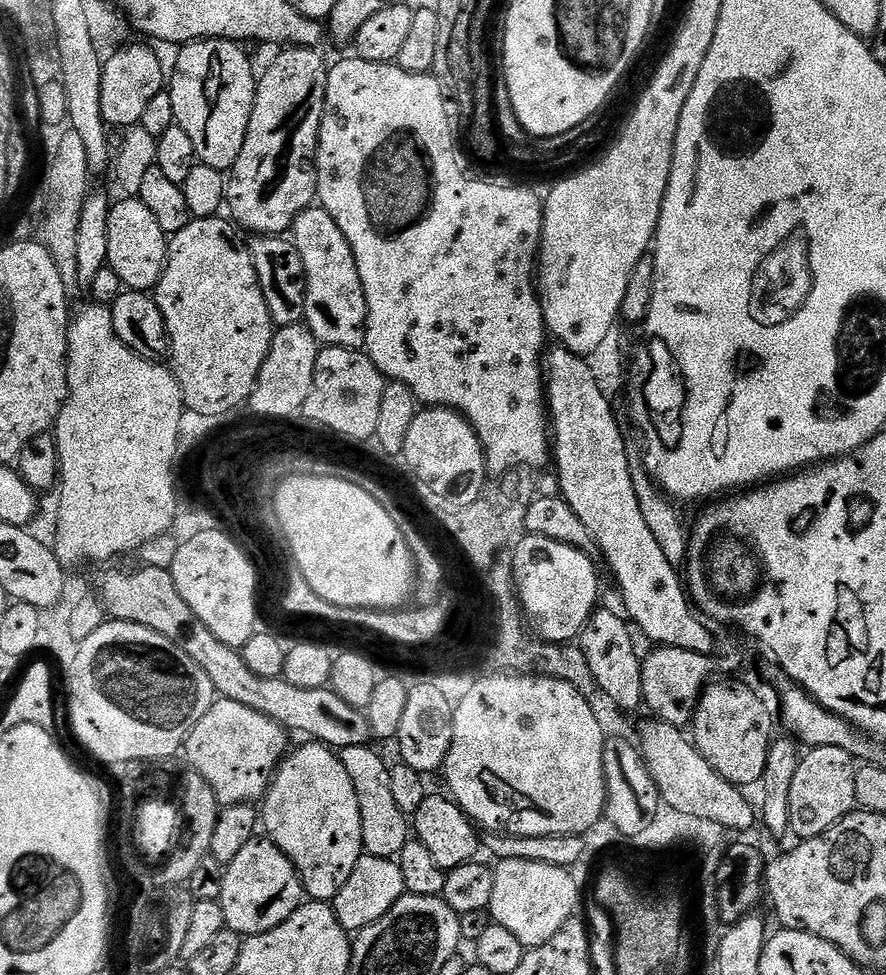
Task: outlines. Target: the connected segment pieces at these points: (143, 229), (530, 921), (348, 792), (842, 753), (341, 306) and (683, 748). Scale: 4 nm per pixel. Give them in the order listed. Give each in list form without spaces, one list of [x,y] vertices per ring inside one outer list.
[[[139,198],[115,201],[110,210],[110,254],[108,267],[122,278],[125,289],[151,293],[162,278],[168,261],[169,233],[158,226],[154,213]]]
[[[499,861],[492,873],[494,894],[490,894],[487,907],[492,914],[492,923],[506,926],[506,930],[522,942],[525,950],[550,942],[550,938],[554,938],[554,934],[577,915],[580,888],[572,874],[567,868],[546,866],[542,862]]]
[[[304,742],[301,748],[293,747],[281,760],[272,783],[262,801],[262,828],[267,839],[272,840],[290,858],[304,883],[307,899],[312,902],[330,902],[346,886],[346,878],[358,866],[358,858],[365,855],[362,842],[362,810],[358,810],[358,794],[354,794],[354,782],[346,774],[339,755],[327,744]]]
[[[838,746],[808,748],[798,762],[794,782],[790,787],[789,829],[803,842],[828,833],[842,818],[857,811],[854,798],[854,778],[858,767],[857,757]]]
[[[313,206],[292,223],[290,239],[302,254],[306,274],[306,310],[304,320],[321,345],[333,348],[364,348],[364,329],[368,327],[368,303],[358,274],[350,242],[338,230],[338,222],[325,208]]]
[[[648,718],[640,728],[640,740],[640,754],[658,786],[661,801],[669,803],[683,814],[694,814],[697,818],[721,823],[729,830],[737,828],[744,832],[752,823],[757,823],[757,809],[752,809],[751,802],[740,793],[743,791],[714,771],[710,762],[702,758],[695,743],[681,729],[661,720]]]

